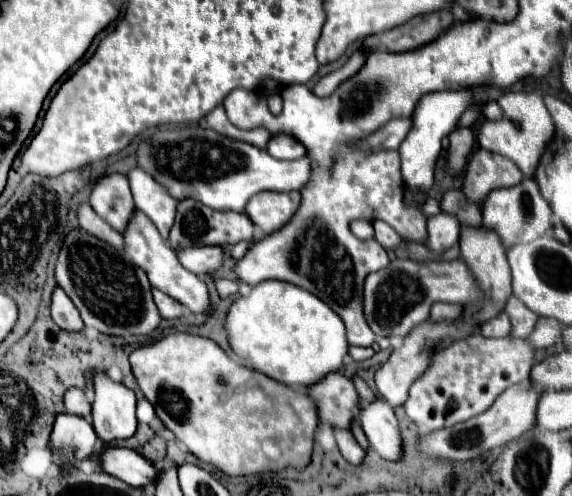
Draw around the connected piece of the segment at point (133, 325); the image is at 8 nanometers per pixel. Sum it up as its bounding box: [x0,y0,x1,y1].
[51,231,161,337]

